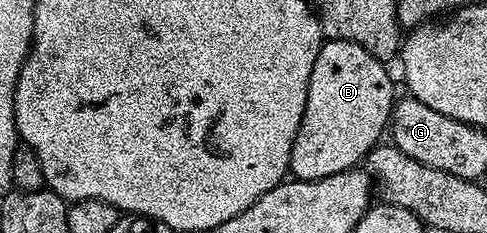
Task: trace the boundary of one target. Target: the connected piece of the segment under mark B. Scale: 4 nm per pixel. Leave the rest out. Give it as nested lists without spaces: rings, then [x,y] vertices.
[[[342,39],[322,42],[315,69],[311,69],[303,121],[291,149],[289,175],[294,180],[322,179],[354,170],[378,146],[377,138],[386,134],[395,106],[393,79],[385,67],[363,45]]]

